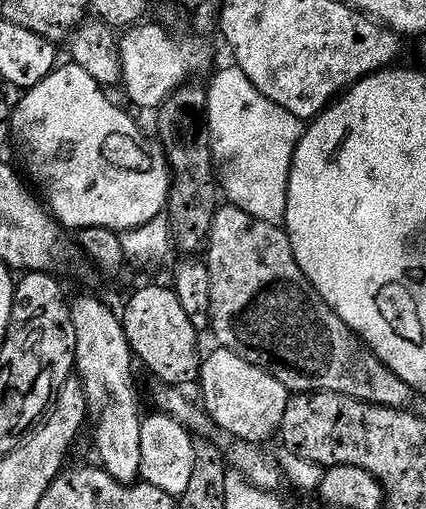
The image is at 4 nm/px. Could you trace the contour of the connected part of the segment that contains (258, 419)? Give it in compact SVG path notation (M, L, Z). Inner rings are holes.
M217 350L204 357L199 390L205 396L204 411L217 423L222 433L230 432L237 442L256 446L274 439L280 429L287 403L287 389L263 368L238 355L235 351Z

